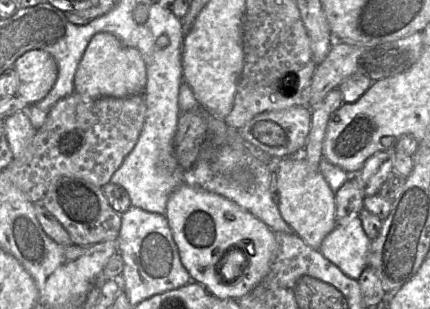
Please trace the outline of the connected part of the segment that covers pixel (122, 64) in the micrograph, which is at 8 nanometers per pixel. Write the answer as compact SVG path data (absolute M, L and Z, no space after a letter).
M108 32L92 37L74 75L74 92L89 97L125 98L144 93L146 84L146 67L141 53Z

